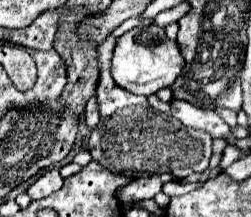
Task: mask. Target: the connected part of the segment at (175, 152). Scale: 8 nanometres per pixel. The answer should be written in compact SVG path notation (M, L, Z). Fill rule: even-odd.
M134 16L127 19L120 26L115 28L109 38L97 48L97 62L101 66L99 70L99 84L97 84L97 104L99 104L99 114L101 114L101 122L99 126L91 132L89 138L89 152L93 156L95 162L103 164L107 170L111 170L113 174L125 174L127 178L141 178L141 176L153 176L155 174L163 174L163 172L171 172L175 178L187 178L193 172L203 172L209 164L211 158L211 136L203 130L195 130L195 128L187 128L181 126L181 122L177 122L173 116L161 114L151 108L151 104L147 102L145 96L137 96L137 94L129 94L129 90L121 90L121 86L117 86L117 82L113 82L113 76L109 72L109 58L113 52L113 42L119 36L122 36L129 30L139 26L149 26L154 23L153 19L143 18L143 16Z

